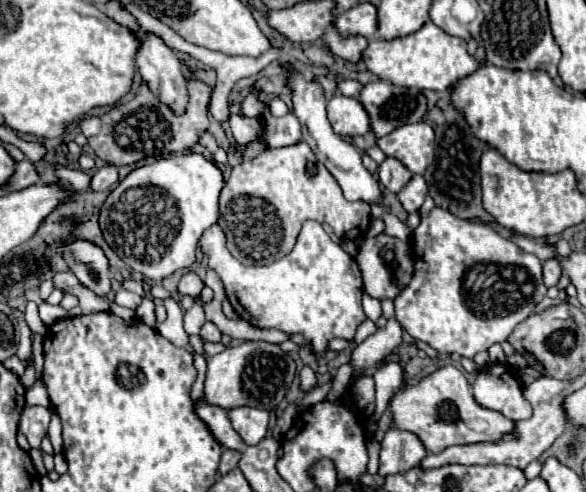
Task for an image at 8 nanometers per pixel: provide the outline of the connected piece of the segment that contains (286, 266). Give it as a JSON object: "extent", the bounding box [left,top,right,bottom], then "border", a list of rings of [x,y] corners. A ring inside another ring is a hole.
{"extent":[199,221,367,353],"border":[[[307,221],[293,251],[267,267],[241,265],[227,251],[219,225],[209,227],[201,235],[199,249],[209,257],[209,267],[223,281],[227,299],[241,319],[255,327],[279,329],[287,335],[301,333],[309,337],[317,353],[323,353],[327,341],[335,337],[353,341],[357,327],[367,319],[361,309],[363,285],[357,261],[335,245],[317,221]]]}

